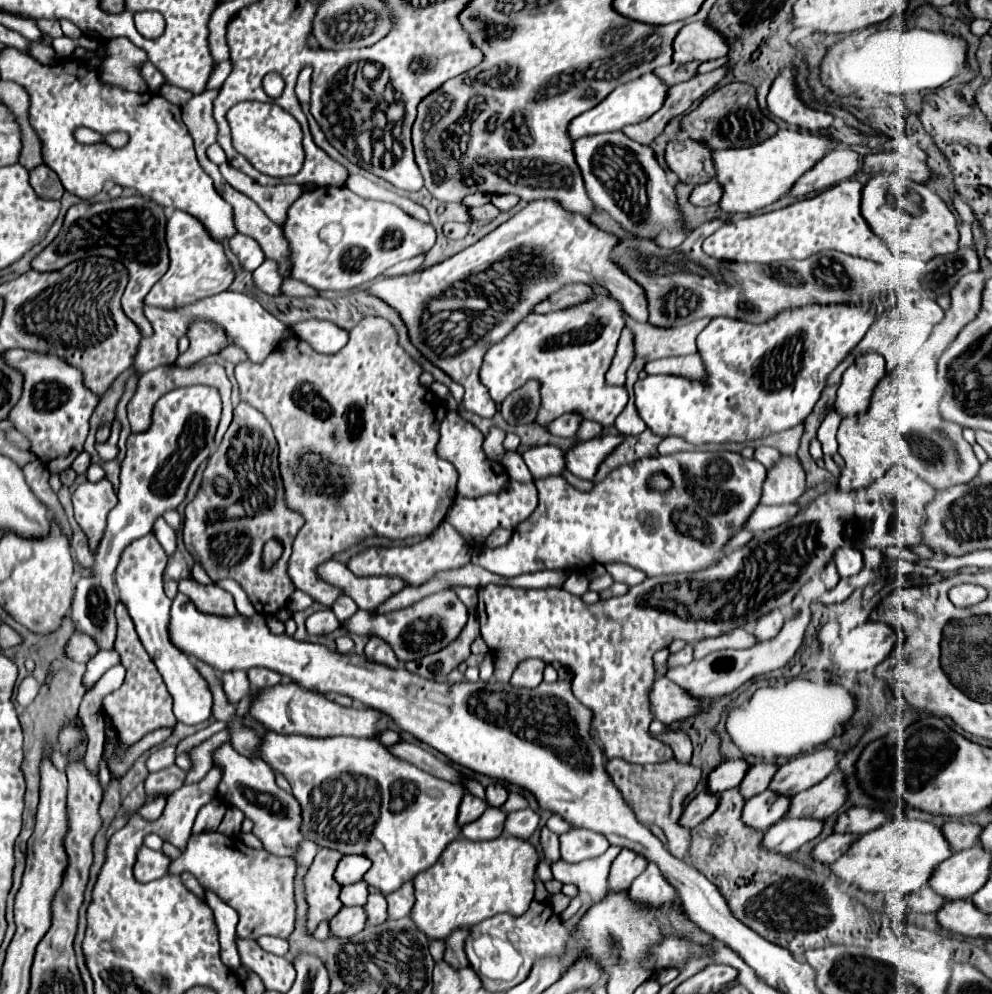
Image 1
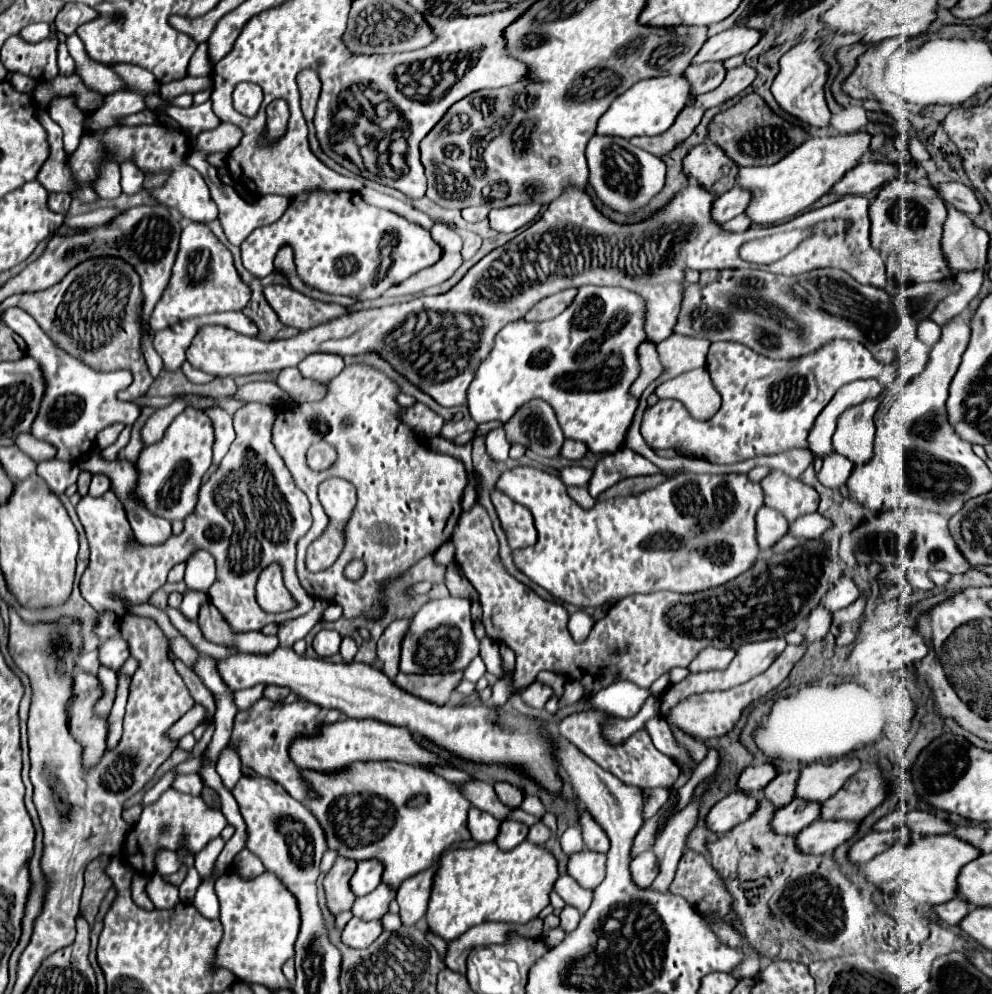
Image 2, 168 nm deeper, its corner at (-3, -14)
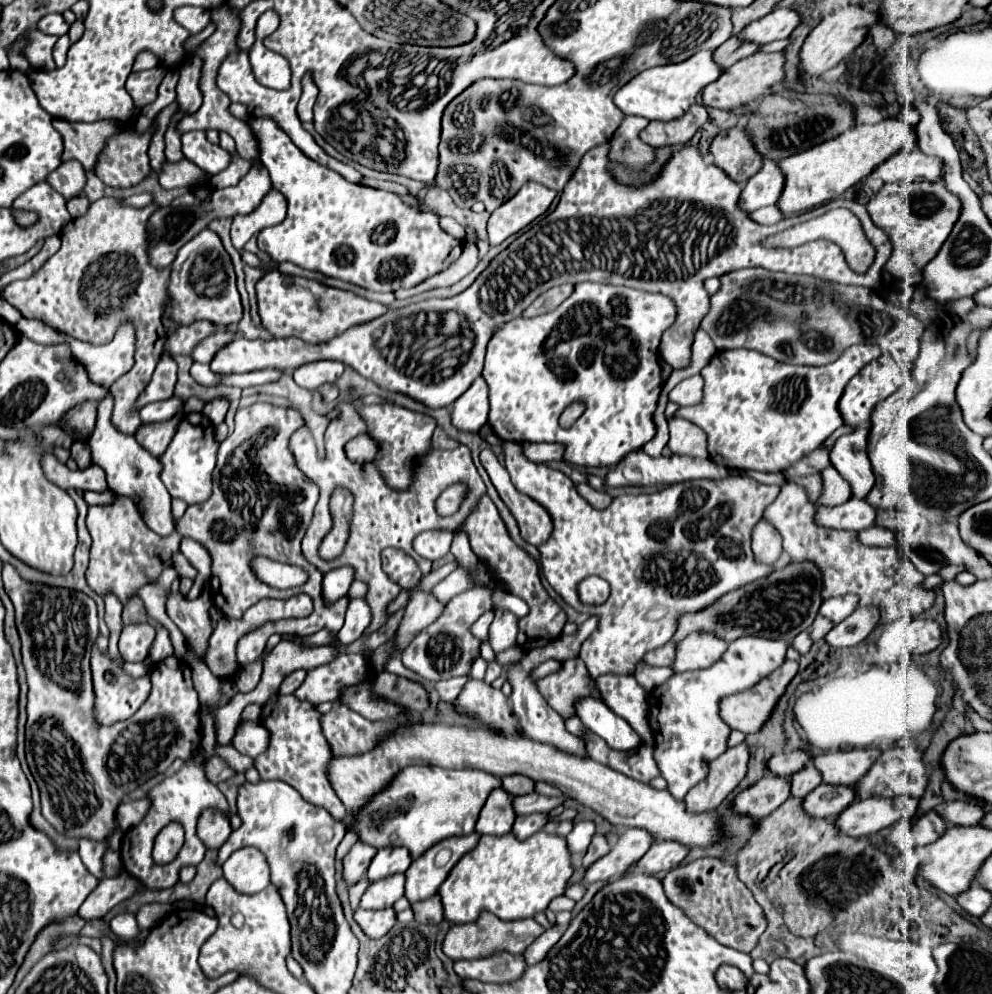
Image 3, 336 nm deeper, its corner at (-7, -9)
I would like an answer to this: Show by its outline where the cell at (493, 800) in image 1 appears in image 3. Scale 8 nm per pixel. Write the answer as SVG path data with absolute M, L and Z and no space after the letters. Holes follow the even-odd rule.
M507 775L501 781L503 781L503 789L509 791L511 795L525 795L535 789L535 781L531 781L525 775Z

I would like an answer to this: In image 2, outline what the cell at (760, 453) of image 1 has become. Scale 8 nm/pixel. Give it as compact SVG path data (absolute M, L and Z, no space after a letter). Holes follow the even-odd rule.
M771 470L763 480L761 488L765 492L765 504L777 508L787 516L789 522L803 516L805 512L815 512L819 504L819 494L815 488L793 480L779 470Z

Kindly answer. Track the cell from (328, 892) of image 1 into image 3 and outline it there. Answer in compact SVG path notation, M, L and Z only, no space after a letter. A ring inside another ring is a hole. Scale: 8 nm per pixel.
M357 841L353 845L353 849L343 859L343 877L345 877L347 885L357 883L361 879L361 875L367 873L367 867L369 867L371 859L375 857L375 853L377 853L377 849L367 843Z

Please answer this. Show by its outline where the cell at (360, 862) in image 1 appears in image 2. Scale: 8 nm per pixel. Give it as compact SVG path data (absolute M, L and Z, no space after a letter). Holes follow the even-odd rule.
M367 860L367 862L359 862L355 874L349 880L349 888L355 896L365 896L371 890L375 890L381 882L381 872L383 866L377 860Z

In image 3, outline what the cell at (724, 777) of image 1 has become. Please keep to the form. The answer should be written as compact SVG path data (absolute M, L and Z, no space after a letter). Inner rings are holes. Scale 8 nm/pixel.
M785 751L779 755L773 755L771 761L767 763L767 767L775 773L775 775L785 775L791 777L795 771L801 771L807 763L809 763L811 755L807 751Z

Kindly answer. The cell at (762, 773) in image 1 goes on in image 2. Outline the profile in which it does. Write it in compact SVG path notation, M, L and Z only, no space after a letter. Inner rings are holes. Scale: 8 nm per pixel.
M793 770L793 772L781 772L781 774L777 774L777 776L763 788L763 796L765 796L775 808L781 808L781 806L789 804L789 802L795 798L795 796L793 796L795 780L797 780L797 770Z

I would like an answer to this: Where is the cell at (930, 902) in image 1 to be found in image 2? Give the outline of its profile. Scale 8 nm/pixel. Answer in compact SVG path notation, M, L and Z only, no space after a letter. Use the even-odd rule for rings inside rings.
M953 898L953 900L949 900L945 904L939 904L939 906L933 908L935 916L939 920L943 920L945 924L951 924L951 926L957 926L969 910L971 910L971 906L963 898Z

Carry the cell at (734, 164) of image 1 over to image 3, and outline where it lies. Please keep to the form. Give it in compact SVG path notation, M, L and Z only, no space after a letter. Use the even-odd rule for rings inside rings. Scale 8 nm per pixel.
M883 119L875 125L857 125L831 141L779 161L781 171L785 171L785 189L777 205L785 215L809 211L843 195L849 187L863 181L875 167L893 157L897 151L913 151L915 147L915 127L901 119Z

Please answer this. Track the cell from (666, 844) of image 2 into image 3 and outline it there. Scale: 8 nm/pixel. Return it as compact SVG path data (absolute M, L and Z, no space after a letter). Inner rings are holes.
M739 743L727 749L719 759L715 759L709 767L707 779L697 783L685 795L685 805L689 807L689 811L709 811L709 807L719 807L721 801L745 777L747 761L749 761L747 743Z

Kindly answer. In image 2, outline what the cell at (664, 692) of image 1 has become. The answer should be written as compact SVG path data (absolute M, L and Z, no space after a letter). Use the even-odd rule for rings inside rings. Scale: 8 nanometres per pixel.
M803 640L803 644L799 644L799 646L791 646L789 644L783 650L783 654L775 660L775 664L769 666L769 670L765 670L763 674L755 676L753 680L749 680L745 684L739 684L735 688L723 690L723 692L705 692L705 694L687 696L685 700L681 700L679 704L675 704L669 710L669 714L667 714L669 724L679 728L681 732L687 732L689 736L695 736L697 740L725 736L737 724L737 720L739 720L739 716L741 716L745 706L749 706L753 700L759 700L761 696L765 696L769 690L773 690L777 684L781 684L787 678L787 674L791 672L793 664L805 654L805 650L807 650L807 640Z

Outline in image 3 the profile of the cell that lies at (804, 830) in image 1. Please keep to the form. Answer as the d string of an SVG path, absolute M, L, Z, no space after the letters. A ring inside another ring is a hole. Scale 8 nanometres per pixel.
M907 795L899 797L871 797L849 805L839 817L837 827L851 837L867 837L901 819L911 819L919 801Z

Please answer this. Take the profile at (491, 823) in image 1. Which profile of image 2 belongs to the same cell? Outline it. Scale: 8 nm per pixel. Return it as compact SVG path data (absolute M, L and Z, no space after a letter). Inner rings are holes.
M505 820L501 822L499 826L499 834L495 838L495 844L501 848L501 850L511 850L515 848L517 844L521 844L525 838L527 838L527 826L521 824L521 822L513 822L513 820Z

